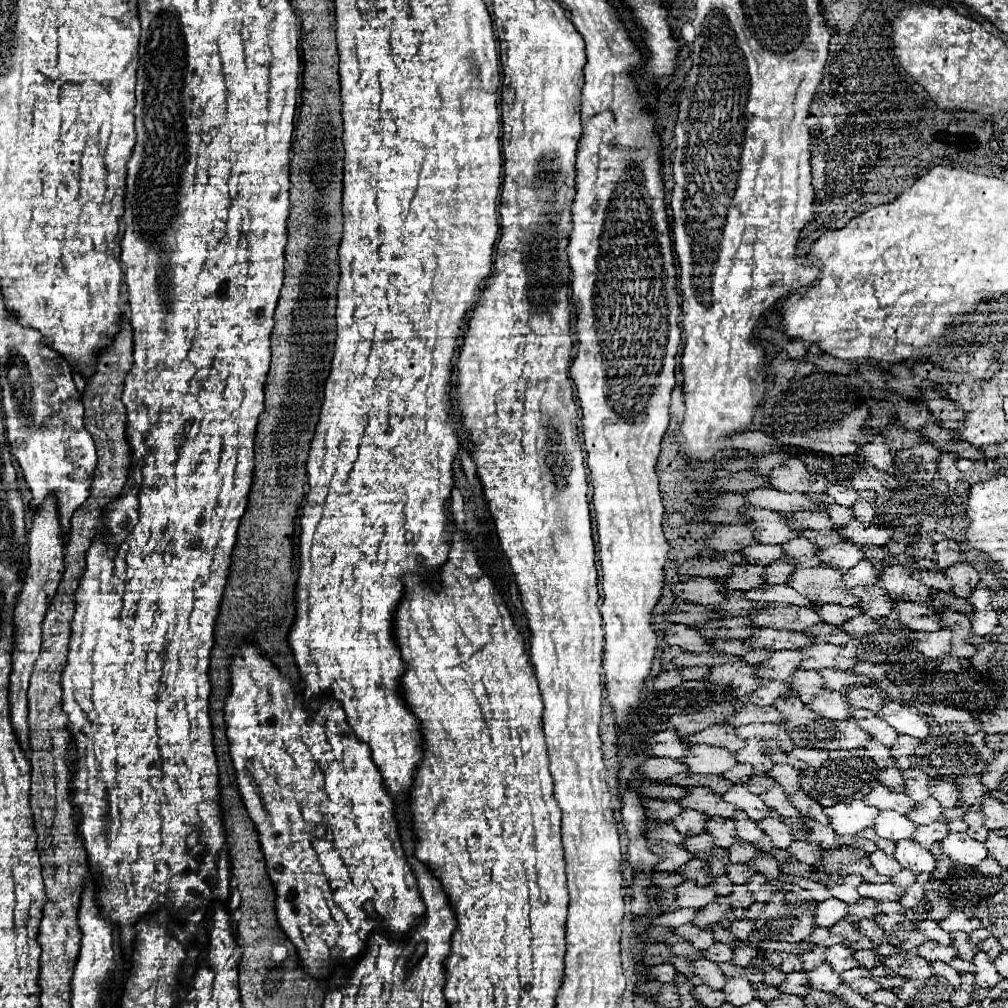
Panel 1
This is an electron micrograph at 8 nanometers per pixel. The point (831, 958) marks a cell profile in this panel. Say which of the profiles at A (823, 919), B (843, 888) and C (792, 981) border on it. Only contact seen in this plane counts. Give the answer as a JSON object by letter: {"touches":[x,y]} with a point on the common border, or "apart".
{"A":"apart","B":"apart","C":"apart"}

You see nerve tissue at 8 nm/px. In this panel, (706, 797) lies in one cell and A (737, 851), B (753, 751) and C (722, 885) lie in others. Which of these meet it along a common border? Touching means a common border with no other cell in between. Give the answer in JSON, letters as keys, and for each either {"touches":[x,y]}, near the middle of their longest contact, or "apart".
{"A":"apart","B":"apart","C":"apart"}

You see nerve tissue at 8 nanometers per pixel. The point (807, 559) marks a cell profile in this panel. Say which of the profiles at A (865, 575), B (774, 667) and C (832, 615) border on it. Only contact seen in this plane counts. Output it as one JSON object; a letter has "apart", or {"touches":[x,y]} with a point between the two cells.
{"A":"apart","B":"apart","C":"apart"}

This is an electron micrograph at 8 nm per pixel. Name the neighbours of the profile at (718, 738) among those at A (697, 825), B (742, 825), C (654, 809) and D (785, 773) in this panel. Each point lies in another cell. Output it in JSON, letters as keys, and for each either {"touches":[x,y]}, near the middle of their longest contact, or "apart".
{"A":"apart","B":"apart","C":"apart","D":"apart"}

